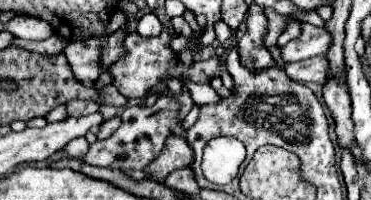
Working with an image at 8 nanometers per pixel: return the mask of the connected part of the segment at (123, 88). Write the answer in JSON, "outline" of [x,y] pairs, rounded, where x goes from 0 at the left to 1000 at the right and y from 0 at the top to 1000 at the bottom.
{"outline":[[[445,130],[434,150],[434,170],[412,180],[412,190],[385,190],[369,160],[353,160],[342,180],[337,240],[348,240],[348,280],[337,280],[337,300],[326,300],[326,320],[315,320],[315,340],[299,340],[305,420],[321,440],[321,460],[342,500],[391,490],[407,440],[418,440],[429,410],[456,390],[461,350],[472,350],[477,270],[461,250],[461,200],[466,200],[466,180]]]}

